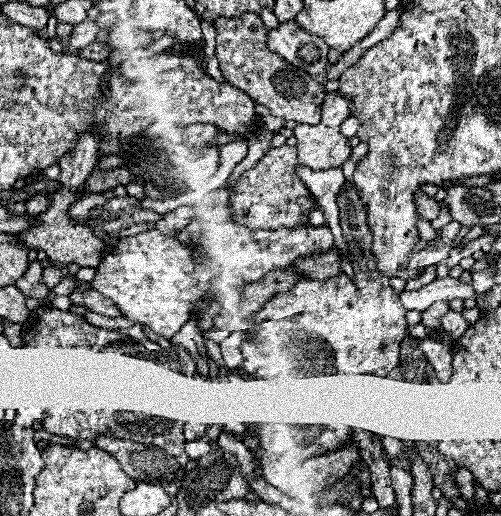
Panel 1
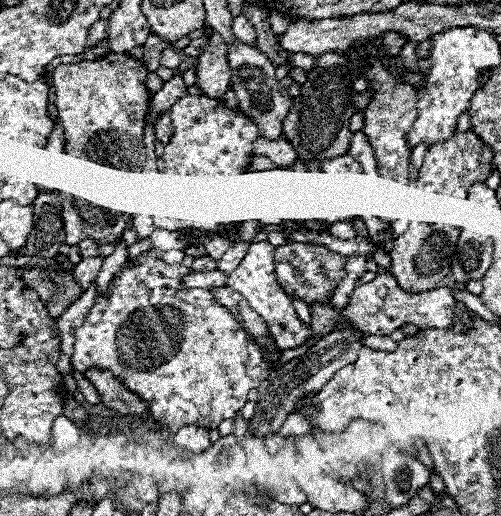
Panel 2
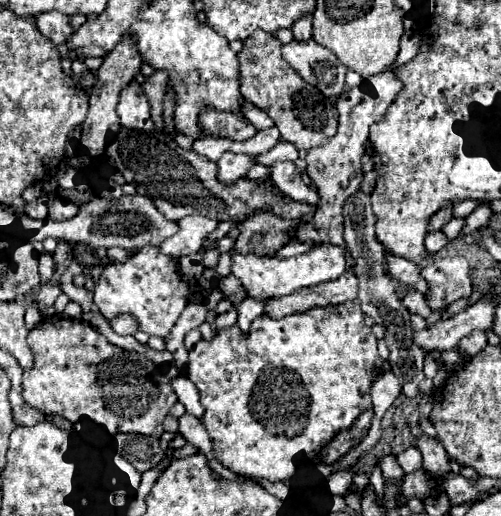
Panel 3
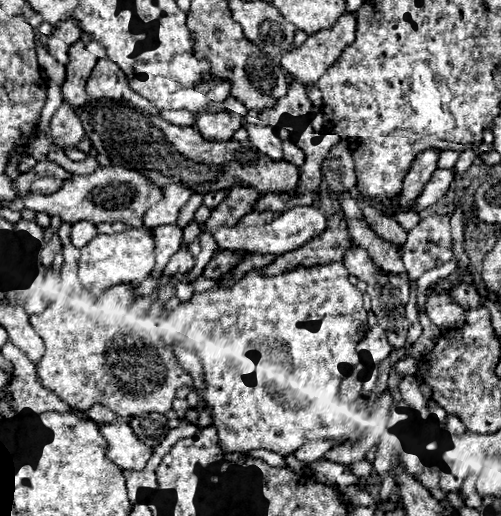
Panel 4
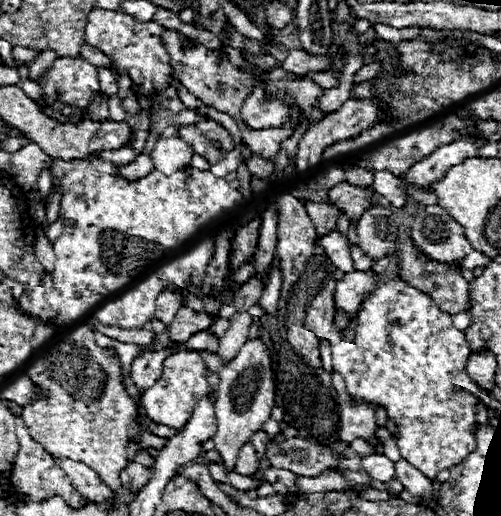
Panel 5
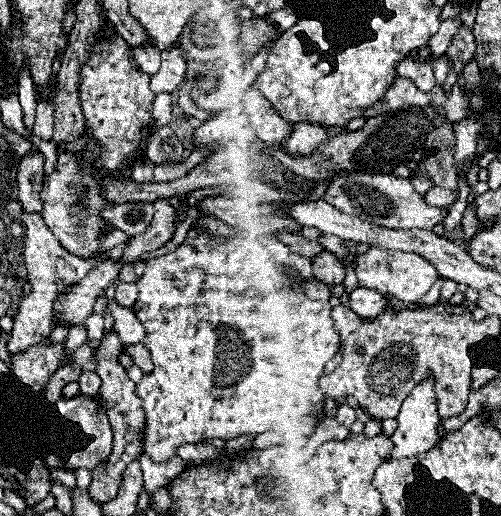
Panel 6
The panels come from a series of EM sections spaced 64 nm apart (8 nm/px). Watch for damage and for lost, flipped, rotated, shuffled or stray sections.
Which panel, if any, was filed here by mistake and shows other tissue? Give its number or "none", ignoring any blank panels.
none

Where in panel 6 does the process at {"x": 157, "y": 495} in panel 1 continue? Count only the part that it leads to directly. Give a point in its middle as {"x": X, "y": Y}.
{"x": 417, "y": 424}

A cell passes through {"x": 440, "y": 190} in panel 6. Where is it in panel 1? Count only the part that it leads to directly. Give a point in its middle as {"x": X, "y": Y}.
{"x": 38, "y": 204}

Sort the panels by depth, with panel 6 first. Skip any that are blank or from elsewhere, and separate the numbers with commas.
6, 5, 4, 3, 2, 1

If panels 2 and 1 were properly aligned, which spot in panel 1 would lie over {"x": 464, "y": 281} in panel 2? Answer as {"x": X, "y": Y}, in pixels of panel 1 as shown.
{"x": 328, "y": 67}

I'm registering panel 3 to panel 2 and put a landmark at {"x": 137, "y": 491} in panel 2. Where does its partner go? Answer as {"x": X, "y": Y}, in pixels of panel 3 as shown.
{"x": 417, "y": 491}

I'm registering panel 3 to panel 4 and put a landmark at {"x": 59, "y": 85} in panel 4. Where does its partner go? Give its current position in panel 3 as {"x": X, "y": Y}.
{"x": 84, "y": 111}

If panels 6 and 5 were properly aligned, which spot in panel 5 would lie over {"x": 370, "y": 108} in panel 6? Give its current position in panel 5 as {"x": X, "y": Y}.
{"x": 342, "y": 386}

